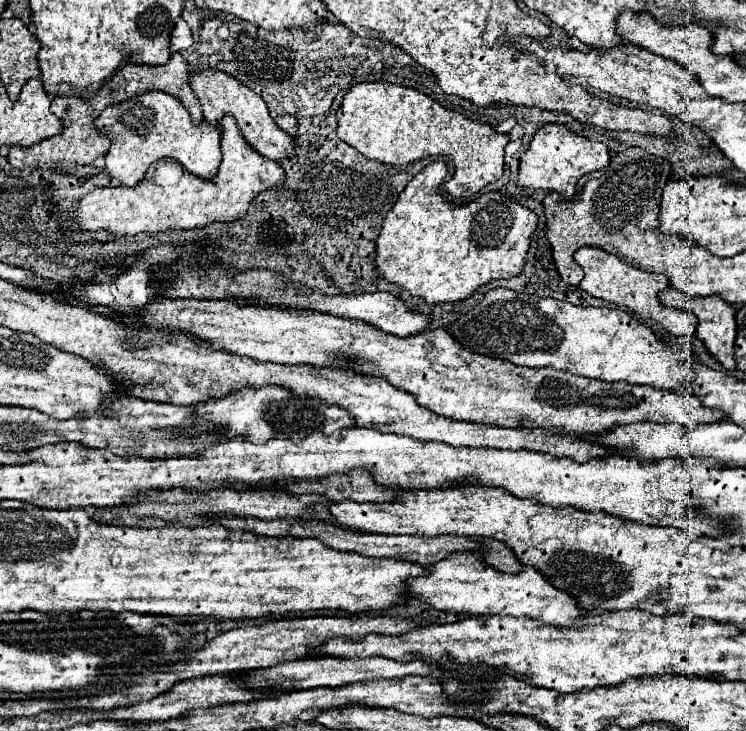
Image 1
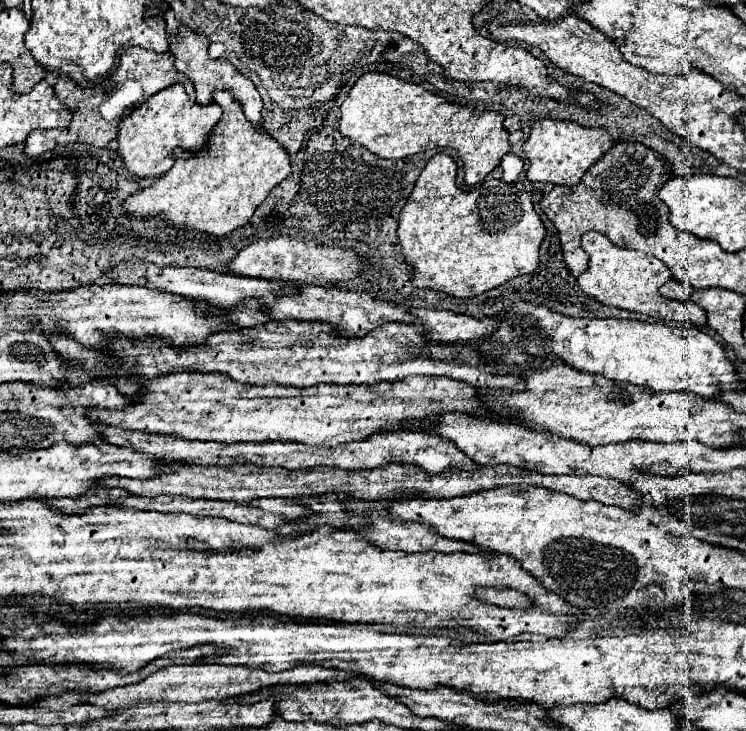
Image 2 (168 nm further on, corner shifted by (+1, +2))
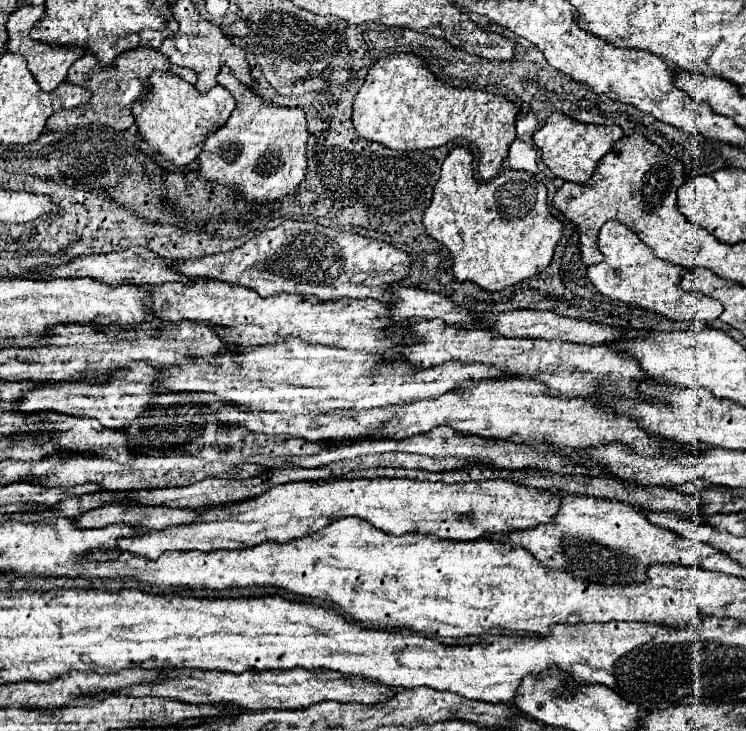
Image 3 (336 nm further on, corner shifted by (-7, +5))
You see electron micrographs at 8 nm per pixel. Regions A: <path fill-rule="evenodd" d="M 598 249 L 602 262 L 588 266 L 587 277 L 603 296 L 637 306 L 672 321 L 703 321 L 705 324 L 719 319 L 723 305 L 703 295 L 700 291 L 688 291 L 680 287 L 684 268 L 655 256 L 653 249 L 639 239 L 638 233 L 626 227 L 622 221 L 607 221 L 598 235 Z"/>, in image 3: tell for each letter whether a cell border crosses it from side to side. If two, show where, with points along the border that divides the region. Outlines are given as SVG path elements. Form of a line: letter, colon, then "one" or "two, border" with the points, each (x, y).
A: one

